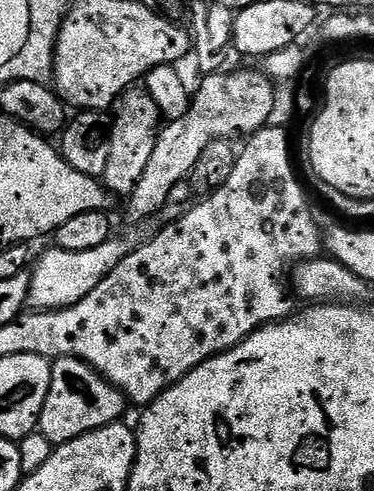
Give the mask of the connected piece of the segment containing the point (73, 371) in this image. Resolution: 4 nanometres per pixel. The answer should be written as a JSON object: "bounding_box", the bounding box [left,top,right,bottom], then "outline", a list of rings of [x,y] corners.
{"bounding_box":[37,358,129,446],"outline":[[[56,358],[51,364],[49,396],[45,396],[37,430],[55,446],[63,446],[77,436],[120,421],[126,406],[129,406],[128,399],[112,382],[106,382],[92,366],[79,358]]]}

